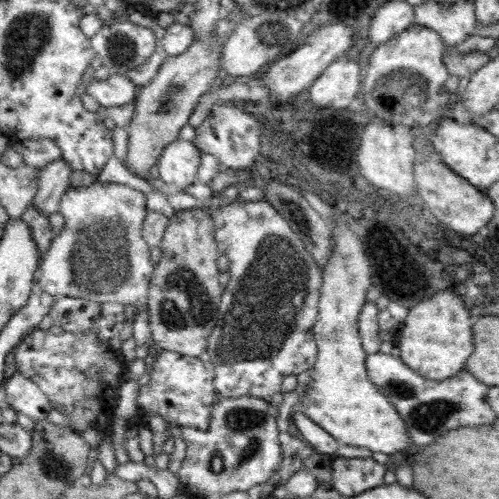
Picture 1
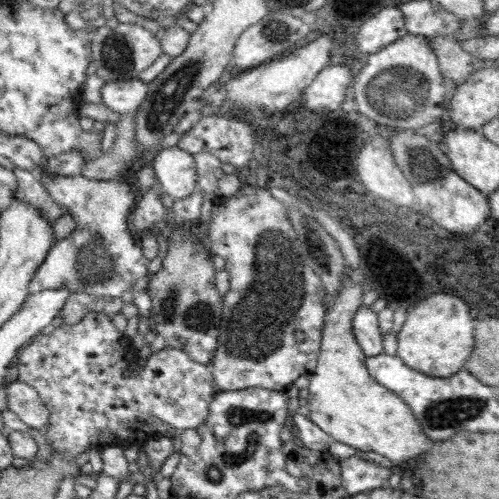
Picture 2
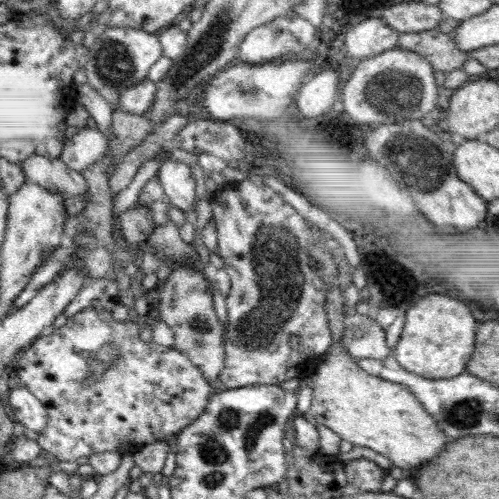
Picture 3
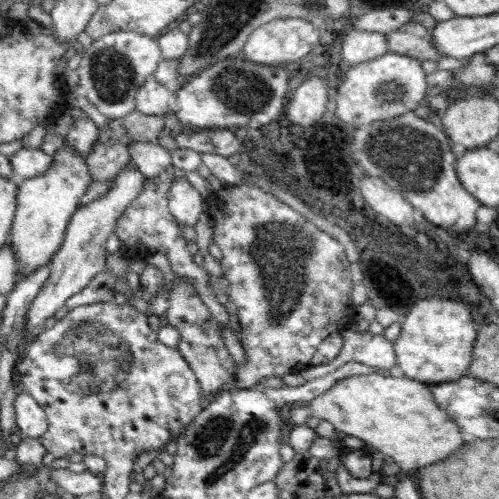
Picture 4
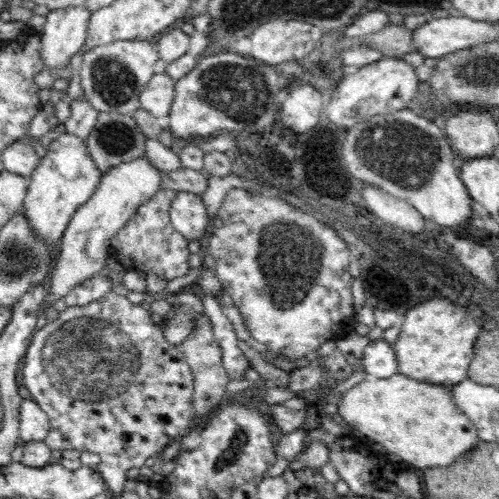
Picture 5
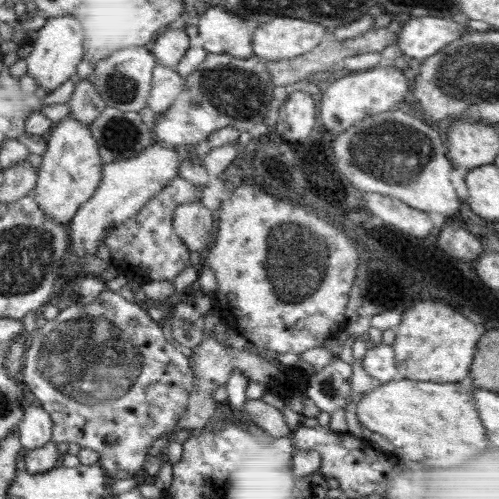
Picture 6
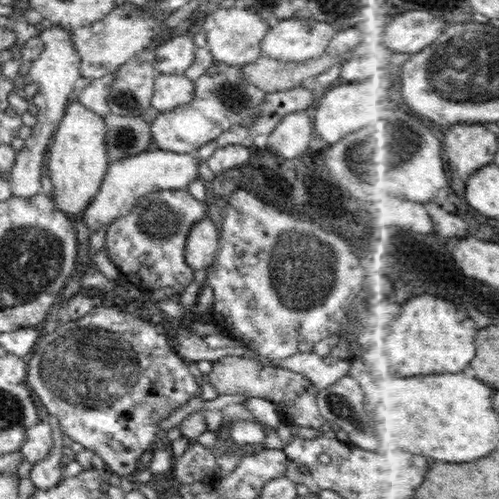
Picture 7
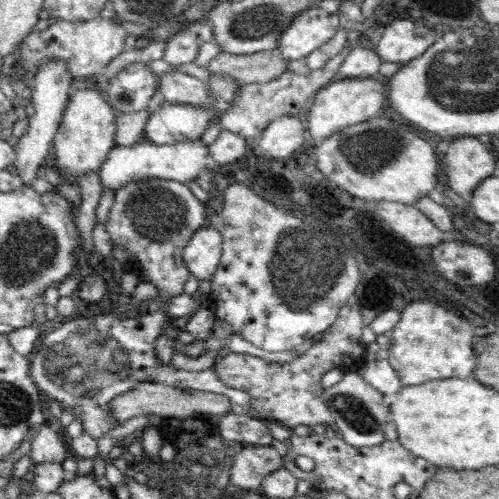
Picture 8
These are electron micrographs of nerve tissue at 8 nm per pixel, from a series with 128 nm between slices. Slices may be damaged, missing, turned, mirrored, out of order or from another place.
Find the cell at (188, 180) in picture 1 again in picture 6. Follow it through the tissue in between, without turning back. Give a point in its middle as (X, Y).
(193, 222)

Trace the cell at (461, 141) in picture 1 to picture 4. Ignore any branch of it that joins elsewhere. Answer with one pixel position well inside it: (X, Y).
(485, 174)

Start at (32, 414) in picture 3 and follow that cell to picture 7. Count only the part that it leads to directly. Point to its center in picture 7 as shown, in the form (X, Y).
(39, 443)

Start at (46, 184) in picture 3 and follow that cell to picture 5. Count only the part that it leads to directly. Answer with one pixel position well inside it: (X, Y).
(20, 159)

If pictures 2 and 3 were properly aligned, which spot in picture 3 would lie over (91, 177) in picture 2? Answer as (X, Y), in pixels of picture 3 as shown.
(91, 177)

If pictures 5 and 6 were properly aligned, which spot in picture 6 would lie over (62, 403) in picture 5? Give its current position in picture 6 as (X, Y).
(62, 403)

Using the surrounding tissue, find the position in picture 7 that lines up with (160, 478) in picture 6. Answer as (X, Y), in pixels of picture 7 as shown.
(161, 485)

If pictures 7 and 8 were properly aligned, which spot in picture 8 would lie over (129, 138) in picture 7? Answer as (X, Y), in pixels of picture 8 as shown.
(128, 131)

